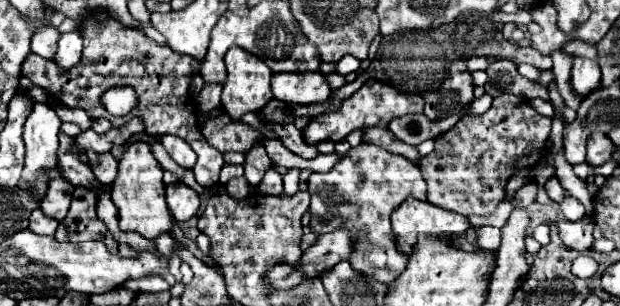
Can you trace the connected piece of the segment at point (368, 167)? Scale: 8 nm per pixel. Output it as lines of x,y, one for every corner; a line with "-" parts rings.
360,143
328,173
312,173
308,179
308,191
312,195
310,229
316,235
322,235
338,227
346,227
356,239
356,247
350,255
354,271
386,285
404,271
408,257
396,251
390,213
408,197
420,201
426,199
426,181
422,179
418,165
410,163
402,155
388,153
382,147

